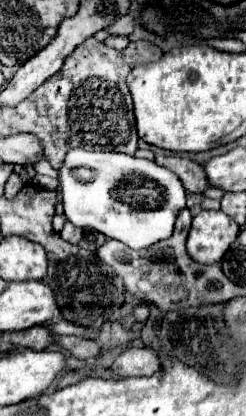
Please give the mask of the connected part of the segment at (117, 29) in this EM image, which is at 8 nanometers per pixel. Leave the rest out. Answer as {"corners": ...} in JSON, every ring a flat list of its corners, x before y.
{"corners":[[124,16,124,18,118,18,112,26,108,26,108,34,116,34,116,36,128,36,132,32,134,24,132,24,132,18,130,16]]}

